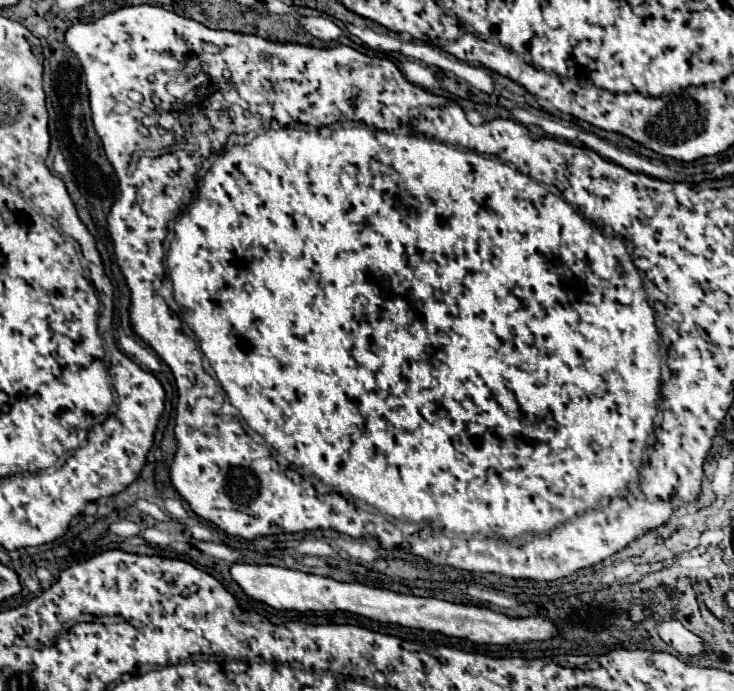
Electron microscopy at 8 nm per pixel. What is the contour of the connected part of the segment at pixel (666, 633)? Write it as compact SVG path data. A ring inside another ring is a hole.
M677 618L661 620L657 624L657 632L659 632L661 640L665 640L669 646L673 646L681 654L695 656L695 654L699 654L699 652L705 650L703 642L695 634L691 634L689 630L685 630L683 624Z

